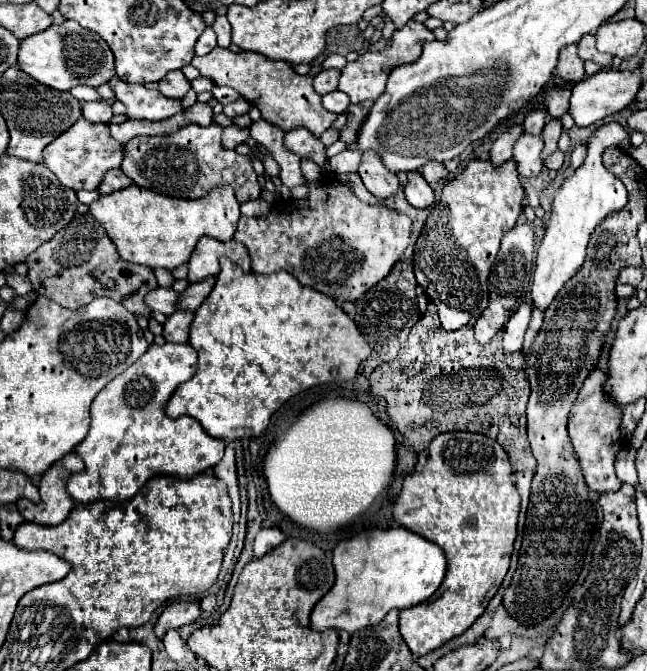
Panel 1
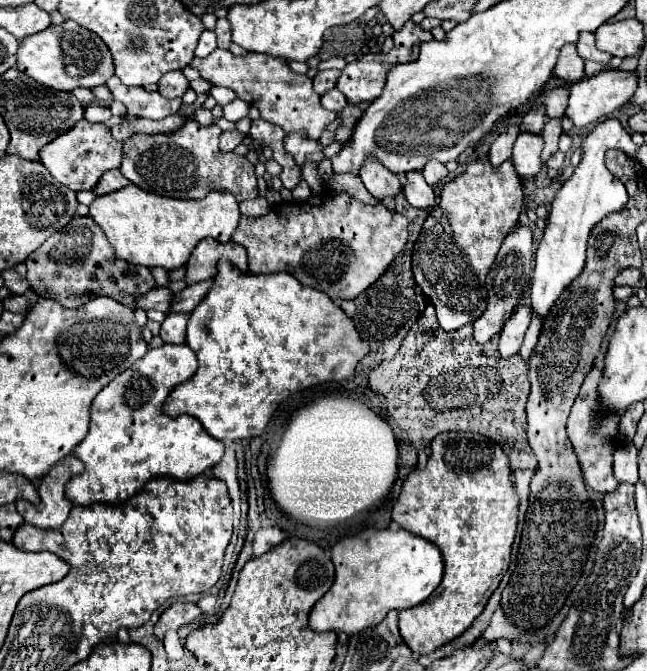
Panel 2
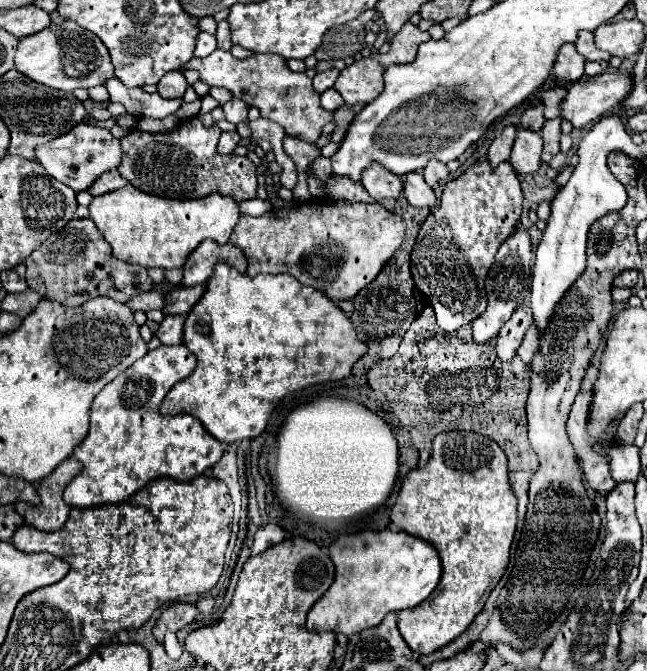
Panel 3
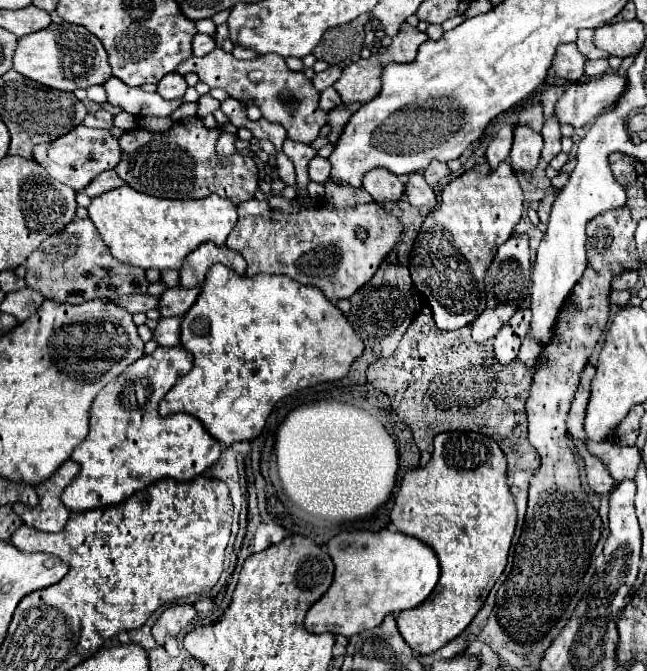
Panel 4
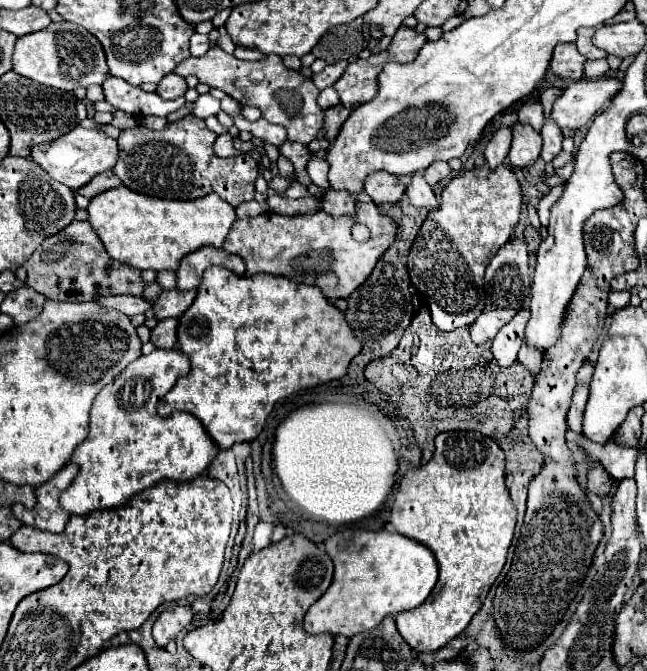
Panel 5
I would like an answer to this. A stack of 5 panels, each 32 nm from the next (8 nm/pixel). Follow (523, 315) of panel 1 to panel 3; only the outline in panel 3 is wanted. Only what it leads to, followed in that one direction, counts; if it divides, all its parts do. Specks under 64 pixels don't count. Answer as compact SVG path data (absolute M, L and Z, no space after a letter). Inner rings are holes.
M522 306L502 326L502 330L500 330L498 338L496 338L496 354L498 354L498 358L502 362L516 356L516 352L518 352L518 348L522 344L522 338L526 334L526 330L530 328L530 324L532 324L532 310L528 306Z

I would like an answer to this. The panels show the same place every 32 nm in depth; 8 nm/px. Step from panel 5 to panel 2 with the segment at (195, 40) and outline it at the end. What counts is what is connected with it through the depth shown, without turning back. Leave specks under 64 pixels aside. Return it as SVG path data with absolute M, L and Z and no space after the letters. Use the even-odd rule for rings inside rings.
M204 30L196 46L196 56L208 56L214 48L216 48L216 34L212 30Z

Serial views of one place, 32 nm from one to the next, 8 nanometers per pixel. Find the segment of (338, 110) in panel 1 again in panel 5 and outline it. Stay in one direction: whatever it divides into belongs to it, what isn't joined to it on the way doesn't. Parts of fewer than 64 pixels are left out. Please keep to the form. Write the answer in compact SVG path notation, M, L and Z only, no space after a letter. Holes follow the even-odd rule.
M326 88L326 90L322 90L320 96L318 96L318 104L320 104L322 110L328 110L328 108L332 108L332 106L338 106L338 104L340 104L340 98L338 98L338 94L334 92L334 88Z

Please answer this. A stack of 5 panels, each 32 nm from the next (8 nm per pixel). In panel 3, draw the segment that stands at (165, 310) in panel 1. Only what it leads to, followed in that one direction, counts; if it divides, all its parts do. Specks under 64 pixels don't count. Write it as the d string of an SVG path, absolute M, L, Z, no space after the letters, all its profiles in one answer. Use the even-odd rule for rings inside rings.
M150 290L150 292L144 292L140 296L134 296L128 304L128 308L132 308L134 312L136 310L142 310L142 312L148 312L148 310L162 310L164 308L164 292L156 292L156 290Z

